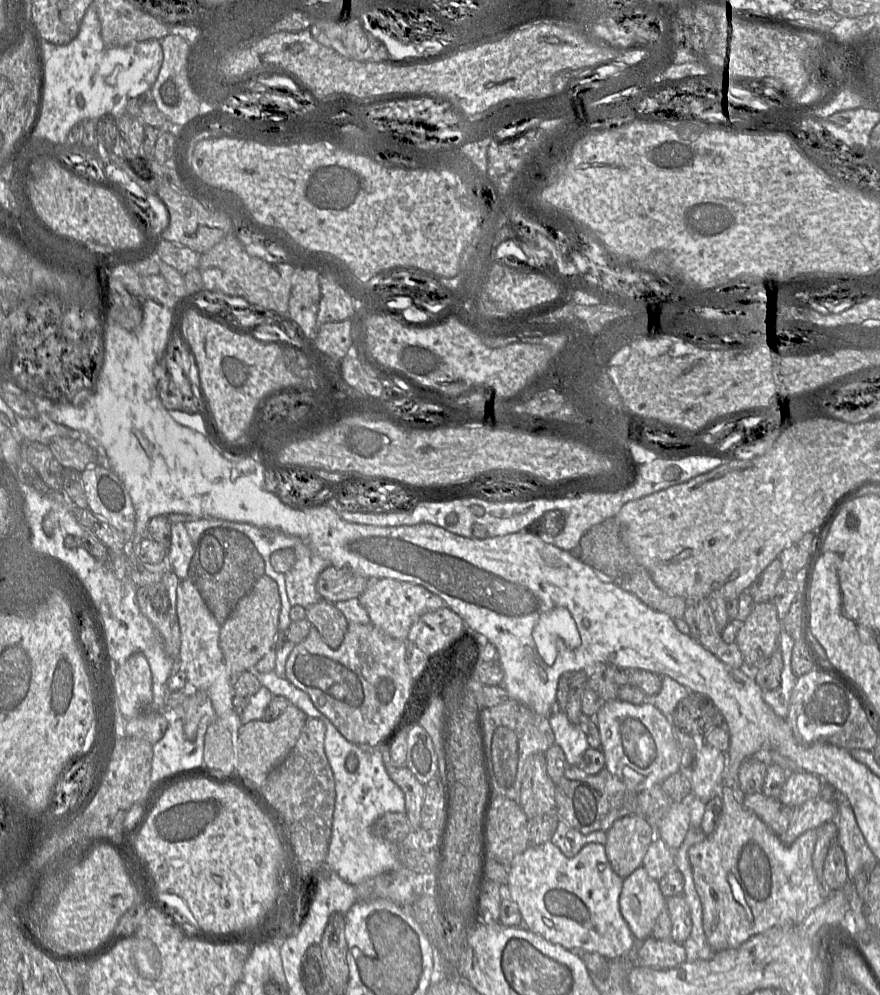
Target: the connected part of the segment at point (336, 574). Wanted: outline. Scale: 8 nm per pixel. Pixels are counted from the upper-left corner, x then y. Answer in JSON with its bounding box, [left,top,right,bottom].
[316,566,369,603]

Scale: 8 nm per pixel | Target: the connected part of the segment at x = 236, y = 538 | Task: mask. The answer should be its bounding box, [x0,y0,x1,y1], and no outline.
[188,527,265,626]

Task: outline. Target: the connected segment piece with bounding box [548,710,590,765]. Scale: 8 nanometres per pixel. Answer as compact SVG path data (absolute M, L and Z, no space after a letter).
M566 711L552 713L548 720L554 741L563 750L567 763L578 765L583 753L590 748L585 733L569 721Z

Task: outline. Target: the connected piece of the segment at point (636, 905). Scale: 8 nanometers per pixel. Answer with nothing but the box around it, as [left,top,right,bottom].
[619,867,666,941]

